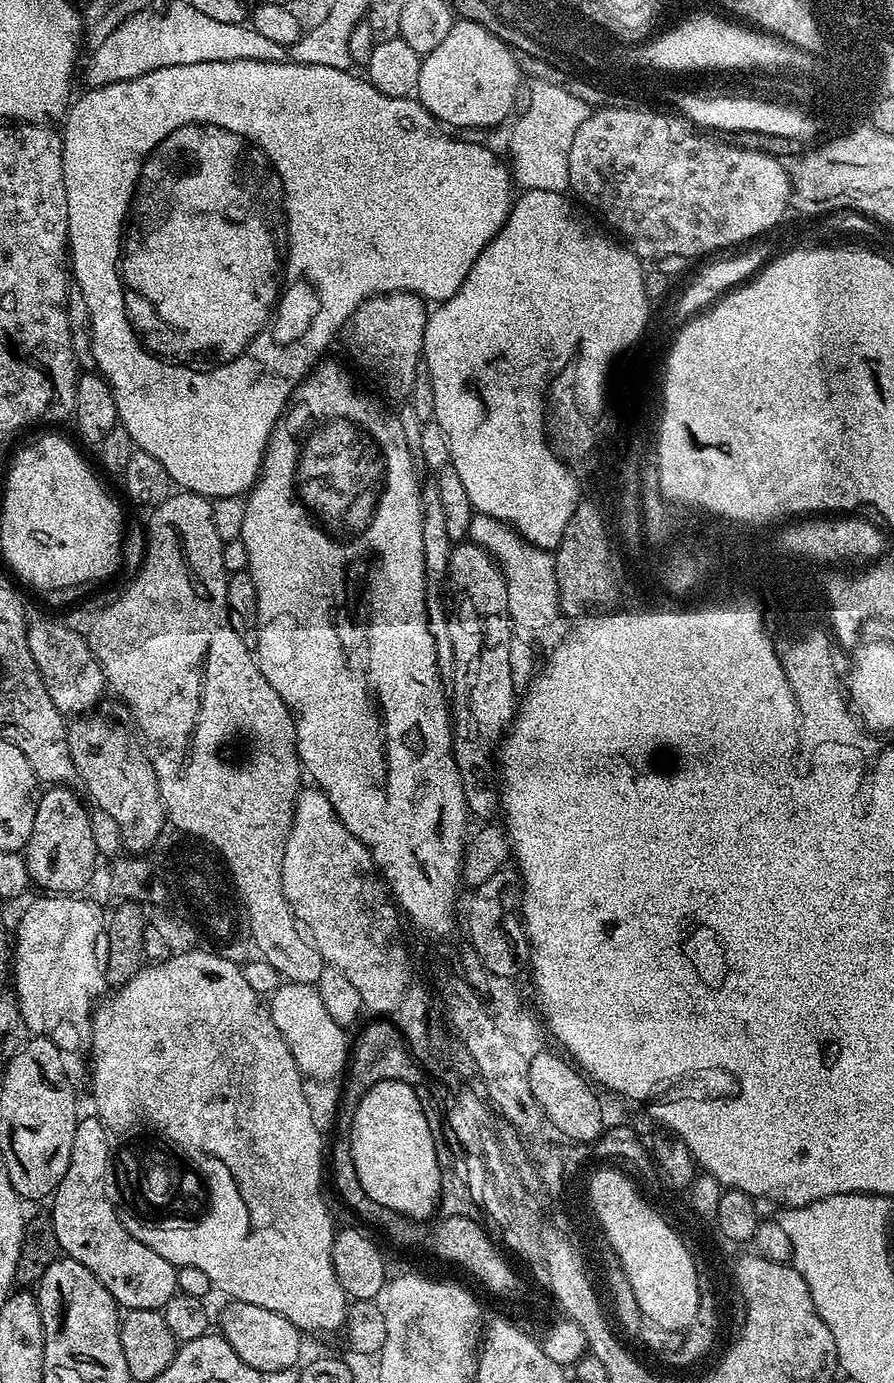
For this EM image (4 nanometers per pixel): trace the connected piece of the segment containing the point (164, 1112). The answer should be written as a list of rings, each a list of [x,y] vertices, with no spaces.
[[[177,951],[166,960],[149,963],[138,974],[134,974],[134,978],[130,978],[130,982],[126,982],[123,988],[115,989],[116,997],[109,1004],[104,1004],[101,1008],[99,1005],[92,1013],[90,1049],[92,1048],[92,1100],[96,1103],[95,1115],[99,1116],[104,1127],[112,1134],[131,1133],[138,1126],[139,1120],[148,1120],[150,1126],[156,1124],[156,1128],[164,1128],[168,1136],[176,1136],[176,1140],[184,1144],[186,1154],[190,1154],[194,1164],[200,1164],[200,1168],[204,1168],[204,1176],[208,1176],[208,1184],[212,1184],[212,1204],[206,1209],[200,1224],[180,1224],[180,1228],[172,1228],[172,1224],[136,1220],[136,1216],[132,1216],[130,1209],[126,1207],[119,1209],[120,1221],[122,1226],[126,1226],[126,1230],[130,1230],[130,1234],[134,1234],[134,1238],[138,1238],[138,1242],[142,1242],[142,1246],[154,1250],[158,1258],[166,1258],[166,1262],[176,1268],[194,1266],[197,1270],[203,1270],[206,1278],[210,1278],[213,1289],[217,1293],[225,1292],[232,1296],[228,1298],[233,1301],[262,1306],[262,1310],[274,1310],[304,1334],[336,1332],[339,1328],[341,1331],[348,1322],[350,1298],[342,1290],[338,1274],[334,1274],[332,1243],[337,1229],[333,1227],[332,1218],[323,1201],[325,1189],[320,1189],[324,1172],[326,1176],[325,1137],[314,1126],[311,1118],[310,1106],[307,1105],[304,1093],[305,1076],[295,1064],[294,1055],[274,1024],[269,1005],[264,1000],[260,1001],[259,994],[244,977],[245,969],[221,956],[219,951],[198,951]]]

